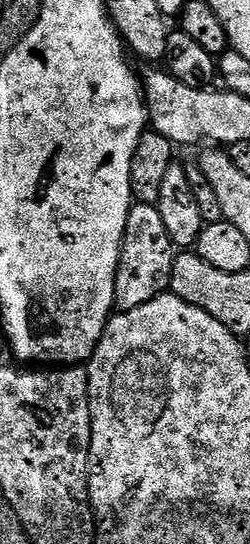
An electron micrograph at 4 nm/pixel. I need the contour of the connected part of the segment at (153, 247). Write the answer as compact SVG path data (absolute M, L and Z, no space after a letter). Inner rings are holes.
M135 203L128 214L122 252L118 256L118 273L114 276L114 308L118 312L136 310L144 302L152 302L170 287L170 275L176 249L157 204Z

